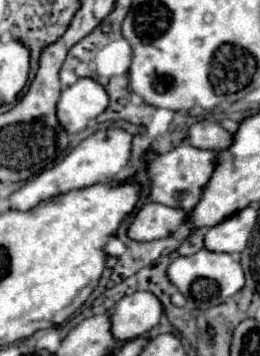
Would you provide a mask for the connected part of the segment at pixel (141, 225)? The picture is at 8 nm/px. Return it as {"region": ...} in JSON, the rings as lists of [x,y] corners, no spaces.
{"region":[[[147,203],[135,215],[129,237],[135,241],[153,241],[171,235],[179,225],[187,221],[187,213],[183,209],[173,209],[161,203]]]}

